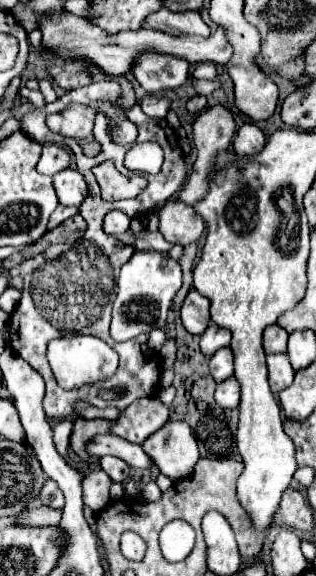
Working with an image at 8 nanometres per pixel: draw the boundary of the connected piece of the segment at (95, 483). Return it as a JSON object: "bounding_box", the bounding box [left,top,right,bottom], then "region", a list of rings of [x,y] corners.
{"bounding_box":[82,469,112,513],"region":[[[94,469],[86,473],[82,479],[84,505],[88,505],[94,513],[104,509],[104,505],[110,503],[110,495],[108,495],[110,485],[112,485],[112,479],[102,469]]]}

